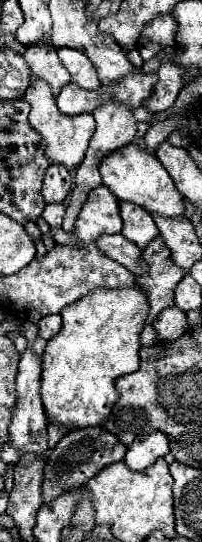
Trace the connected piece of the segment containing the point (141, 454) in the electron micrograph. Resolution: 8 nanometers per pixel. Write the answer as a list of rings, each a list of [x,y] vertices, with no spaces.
[[[149,433],[145,437],[135,439],[125,453],[125,465],[131,471],[143,471],[151,467],[159,457],[165,457],[169,453],[169,439],[163,433]]]

